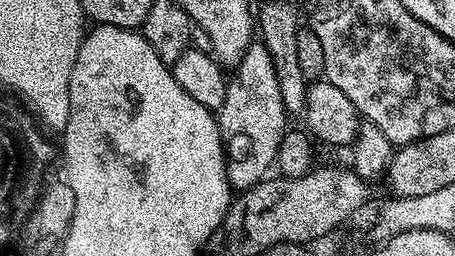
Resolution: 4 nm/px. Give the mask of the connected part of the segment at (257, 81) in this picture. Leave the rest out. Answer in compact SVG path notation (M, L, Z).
M253 42L249 46L242 62L234 65L233 72L236 73L231 73L226 98L218 110L218 123L224 143L228 183L233 189L243 190L262 183L273 171L278 142L282 142L284 133L289 131L290 117L282 102L282 90L278 90L274 62L262 42Z

